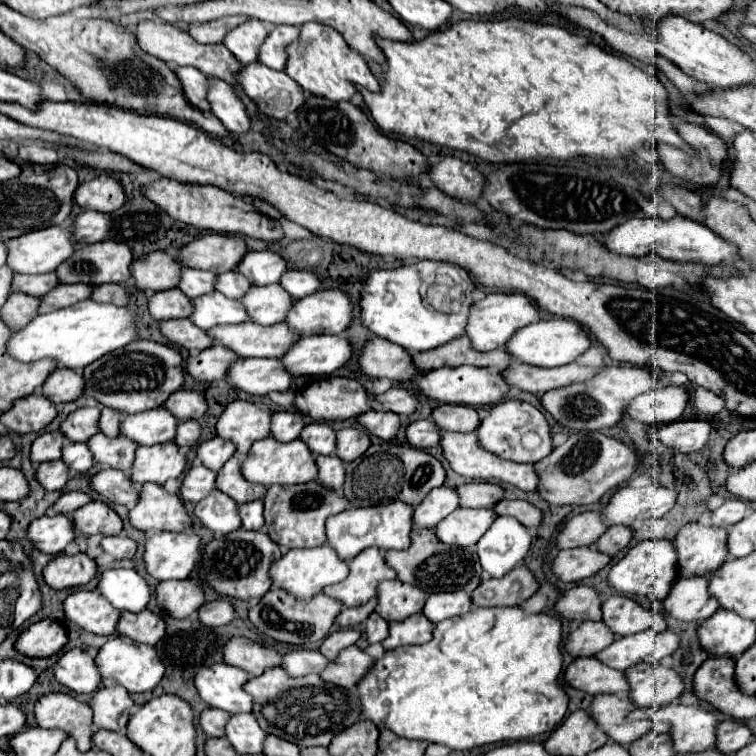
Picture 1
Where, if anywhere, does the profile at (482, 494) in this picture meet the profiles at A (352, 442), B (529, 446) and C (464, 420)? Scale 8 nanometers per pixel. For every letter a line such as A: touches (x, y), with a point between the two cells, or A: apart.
A: apart
B: apart
C: apart

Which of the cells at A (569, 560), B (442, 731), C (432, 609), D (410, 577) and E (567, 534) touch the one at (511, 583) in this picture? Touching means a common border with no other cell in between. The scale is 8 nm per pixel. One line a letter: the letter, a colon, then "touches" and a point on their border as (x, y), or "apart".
A: apart
B: touches (494, 605)
C: touches (470, 600)
D: touches (477, 586)
E: apart

